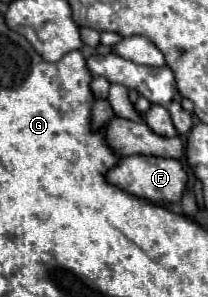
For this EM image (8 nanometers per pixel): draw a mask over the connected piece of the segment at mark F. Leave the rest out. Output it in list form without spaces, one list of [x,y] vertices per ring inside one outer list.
[[[135,154],[135,156],[123,156],[119,160],[119,164],[113,170],[109,170],[107,180],[111,184],[115,184],[115,186],[121,186],[123,190],[127,190],[127,192],[131,192],[135,196],[147,198],[147,200],[157,202],[157,204],[161,204],[161,202],[179,204],[183,194],[185,194],[185,190],[187,190],[189,174],[187,174],[185,166],[179,160]]]

